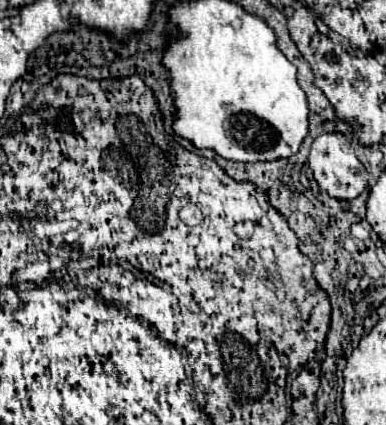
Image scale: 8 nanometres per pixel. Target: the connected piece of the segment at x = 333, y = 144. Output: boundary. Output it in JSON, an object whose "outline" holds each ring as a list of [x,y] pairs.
{"outline":[[[326,133],[314,139],[310,149],[310,169],[318,185],[334,199],[356,199],[368,187],[368,171],[358,161],[350,141],[342,133]]]}

